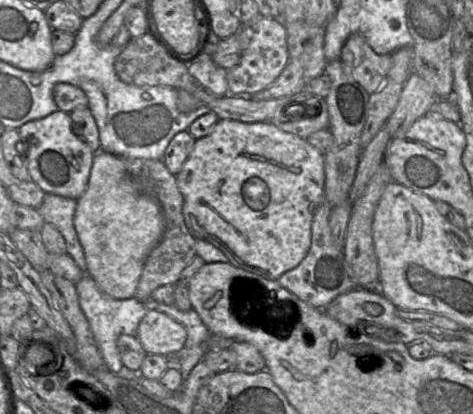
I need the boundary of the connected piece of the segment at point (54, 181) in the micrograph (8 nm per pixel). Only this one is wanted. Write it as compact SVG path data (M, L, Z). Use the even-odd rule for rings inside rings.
M57 110L17 130L22 142L27 144L27 147L23 144L23 148L31 180L45 193L78 200L87 187L95 153L73 133L69 113Z

